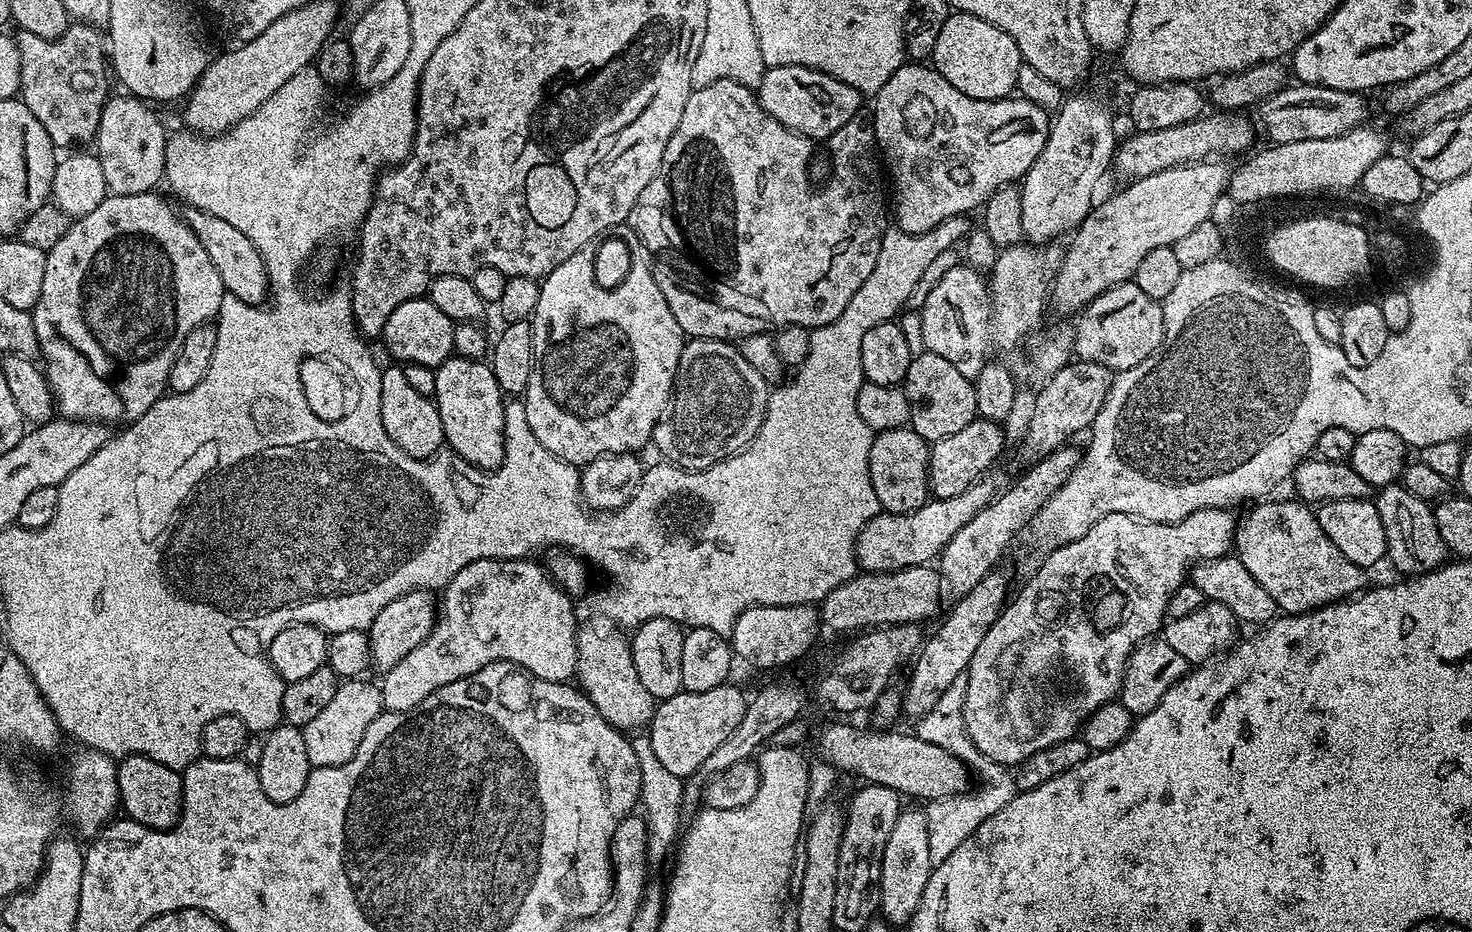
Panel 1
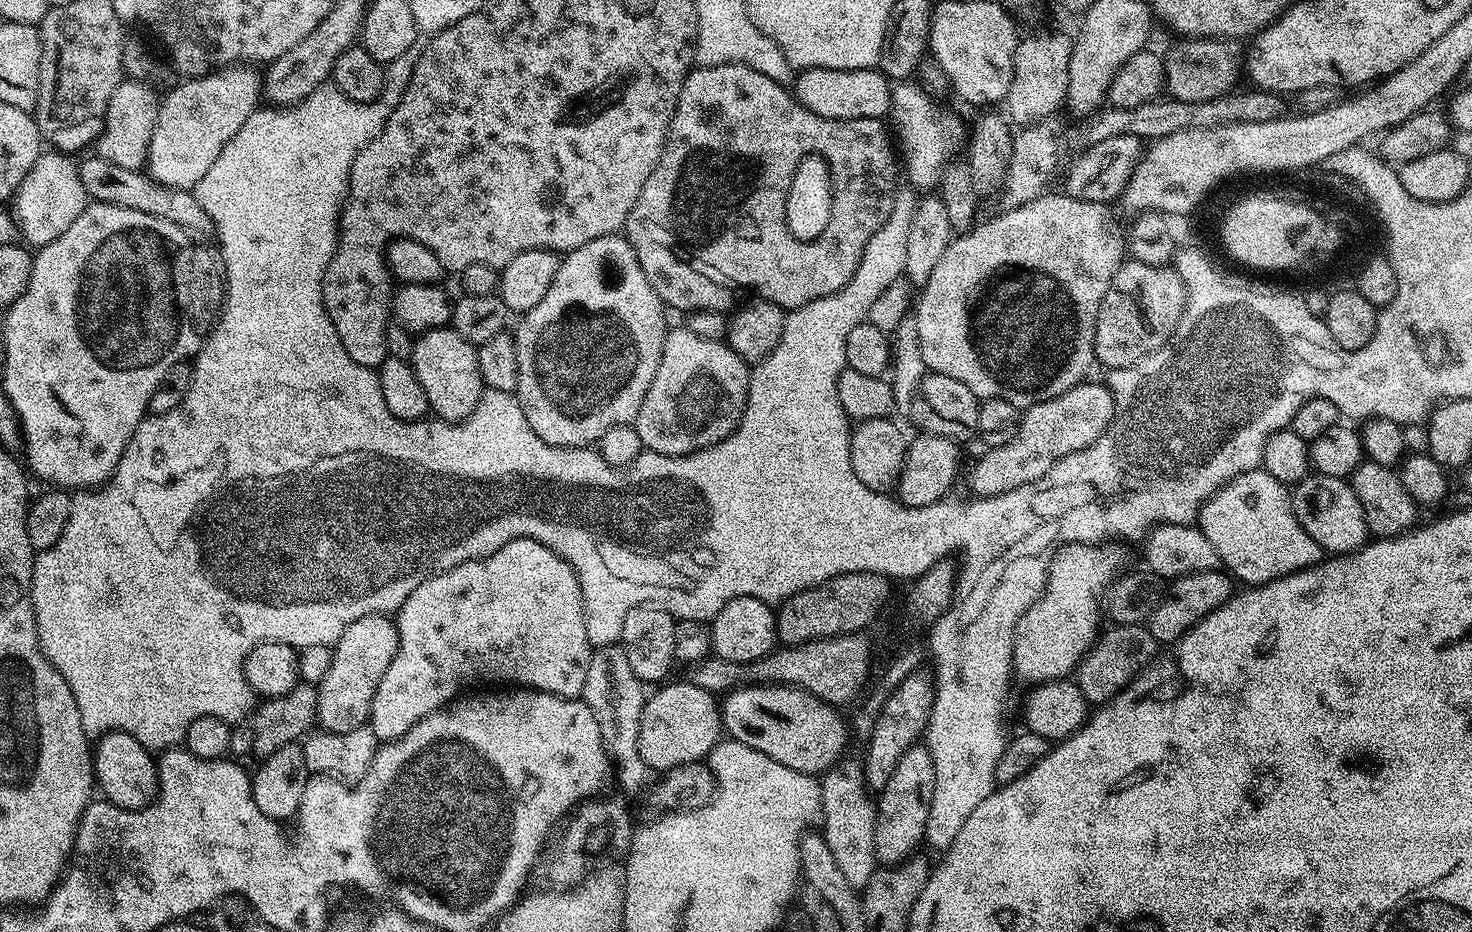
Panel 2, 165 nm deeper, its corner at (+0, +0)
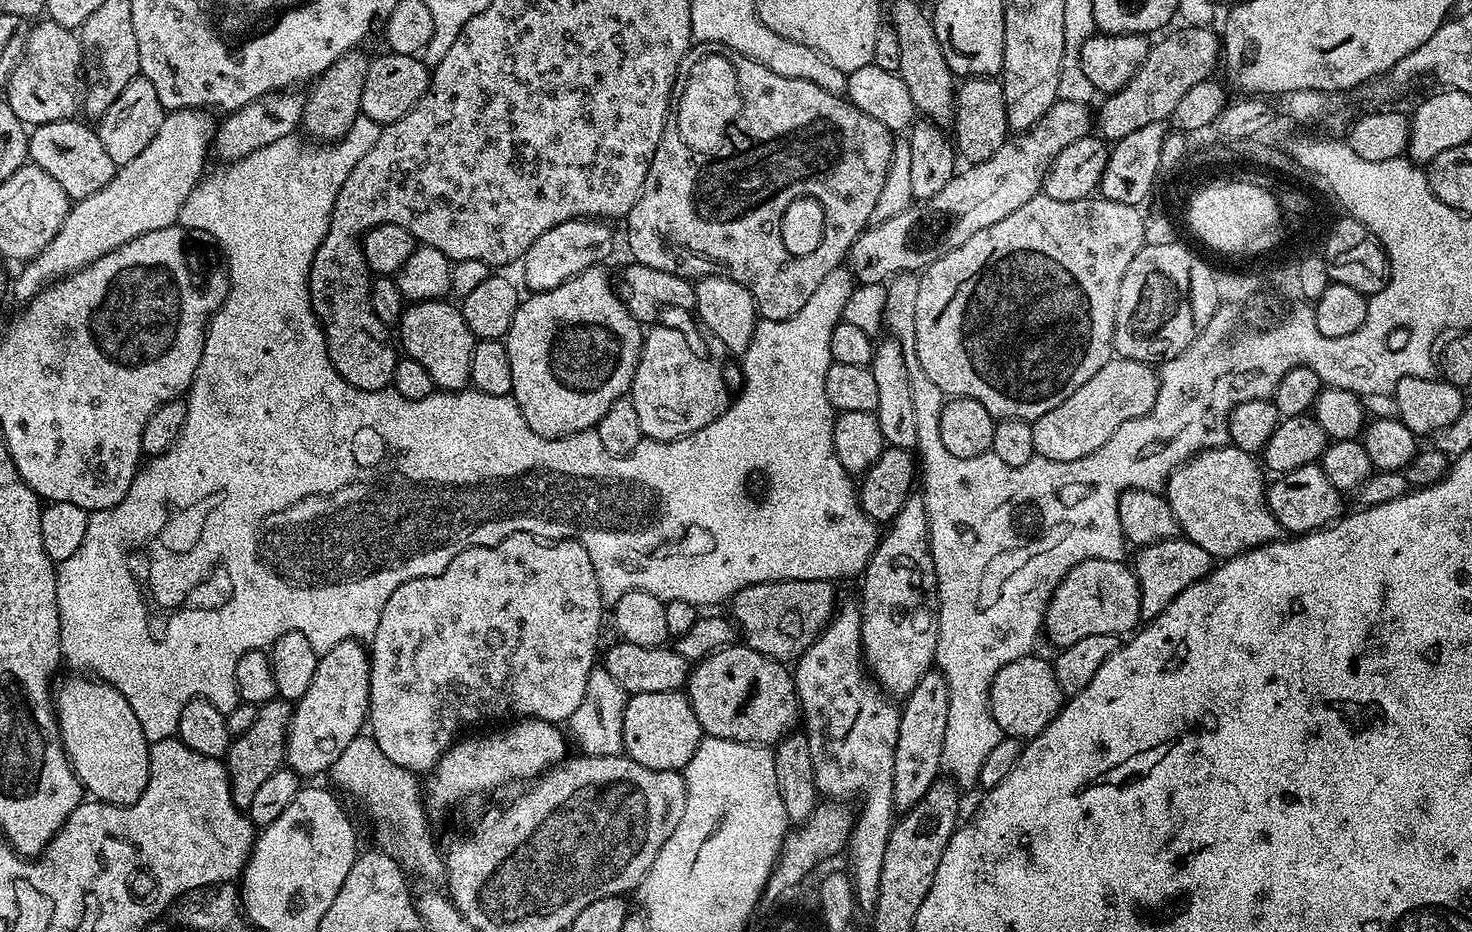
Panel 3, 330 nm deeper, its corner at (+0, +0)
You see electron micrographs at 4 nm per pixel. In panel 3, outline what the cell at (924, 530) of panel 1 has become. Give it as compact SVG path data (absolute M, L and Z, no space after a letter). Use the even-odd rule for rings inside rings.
M1108 360L1106 366L1102 366L1090 382L1078 386L1066 402L1031 421L1036 455L1058 462L1074 462L1078 458L1086 458L1086 454L1094 454L1094 450L1106 443L1122 422L1142 418L1142 414L1154 406L1159 389L1160 377L1153 365L1137 360Z

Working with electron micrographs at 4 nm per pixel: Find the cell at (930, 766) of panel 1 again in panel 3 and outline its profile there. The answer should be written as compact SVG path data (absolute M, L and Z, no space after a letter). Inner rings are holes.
M733 642L726 648L711 652L704 660L691 665L686 695L694 714L700 723L701 733L712 735L716 740L733 740L743 744L775 745L777 740L788 735L797 727L800 716L800 701L796 699L796 682L791 671L788 672L779 660L758 654L743 642Z

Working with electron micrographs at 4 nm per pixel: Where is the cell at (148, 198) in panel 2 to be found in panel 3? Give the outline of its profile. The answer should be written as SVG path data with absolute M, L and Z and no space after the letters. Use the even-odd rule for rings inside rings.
M80 118L46 122L35 125L28 138L28 160L37 164L62 190L66 190L69 201L90 198L90 194L98 194L110 178L114 178L117 164L110 154L106 154L106 146L102 146L102 138L95 127L92 128Z

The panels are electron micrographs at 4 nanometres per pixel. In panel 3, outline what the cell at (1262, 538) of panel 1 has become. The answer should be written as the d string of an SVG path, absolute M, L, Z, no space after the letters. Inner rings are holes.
M1235 446L1205 449L1187 460L1181 468L1172 472L1166 485L1166 499L1179 531L1214 558L1237 556L1252 548L1269 544L1271 540L1281 539L1281 526L1268 508L1266 479L1263 475L1265 473L1262 471L1261 461L1253 453L1243 452Z

